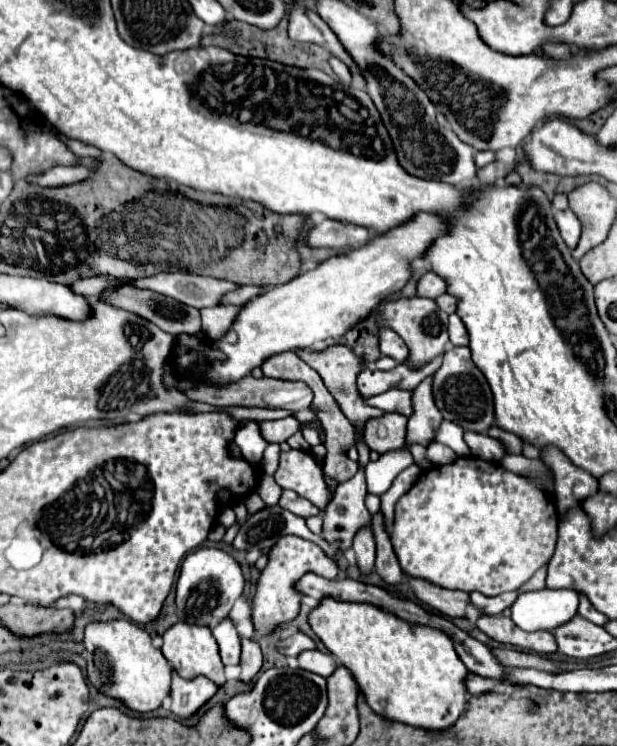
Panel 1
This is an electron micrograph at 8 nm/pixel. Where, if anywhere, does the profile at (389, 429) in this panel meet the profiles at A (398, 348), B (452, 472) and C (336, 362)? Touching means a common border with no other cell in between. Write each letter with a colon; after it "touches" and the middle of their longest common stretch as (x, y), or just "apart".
A: apart
B: apart
C: touches (369, 418)

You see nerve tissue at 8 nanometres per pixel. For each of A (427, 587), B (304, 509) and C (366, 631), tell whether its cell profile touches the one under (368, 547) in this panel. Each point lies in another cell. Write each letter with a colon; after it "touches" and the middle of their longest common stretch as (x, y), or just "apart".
A: apart
B: apart
C: apart

